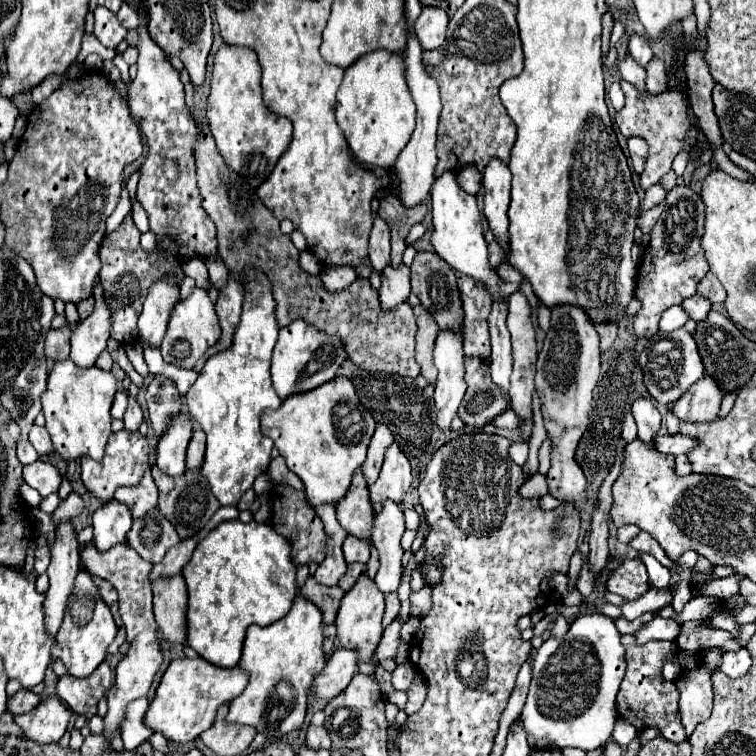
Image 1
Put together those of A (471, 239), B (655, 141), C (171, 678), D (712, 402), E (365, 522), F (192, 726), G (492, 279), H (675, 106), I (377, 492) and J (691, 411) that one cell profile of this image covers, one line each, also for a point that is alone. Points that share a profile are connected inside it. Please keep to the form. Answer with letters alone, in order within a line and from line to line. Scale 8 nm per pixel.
A G
B H
C F
D J
E
I

